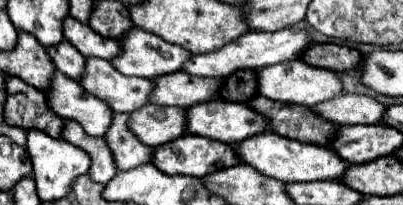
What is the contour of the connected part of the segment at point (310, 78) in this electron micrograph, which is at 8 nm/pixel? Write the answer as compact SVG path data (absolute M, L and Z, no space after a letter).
M288 60L288 62L258 68L256 76L258 76L258 92L270 100L276 100L276 102L314 106L314 104L320 104L324 100L332 100L334 96L344 94L342 82L332 70L308 66L302 60Z

